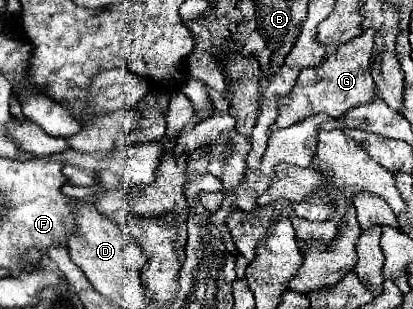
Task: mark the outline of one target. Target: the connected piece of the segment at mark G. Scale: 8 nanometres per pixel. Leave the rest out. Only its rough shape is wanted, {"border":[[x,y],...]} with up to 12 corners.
{"border":[[374,30],[300,72],[272,128],[374,102]]}

